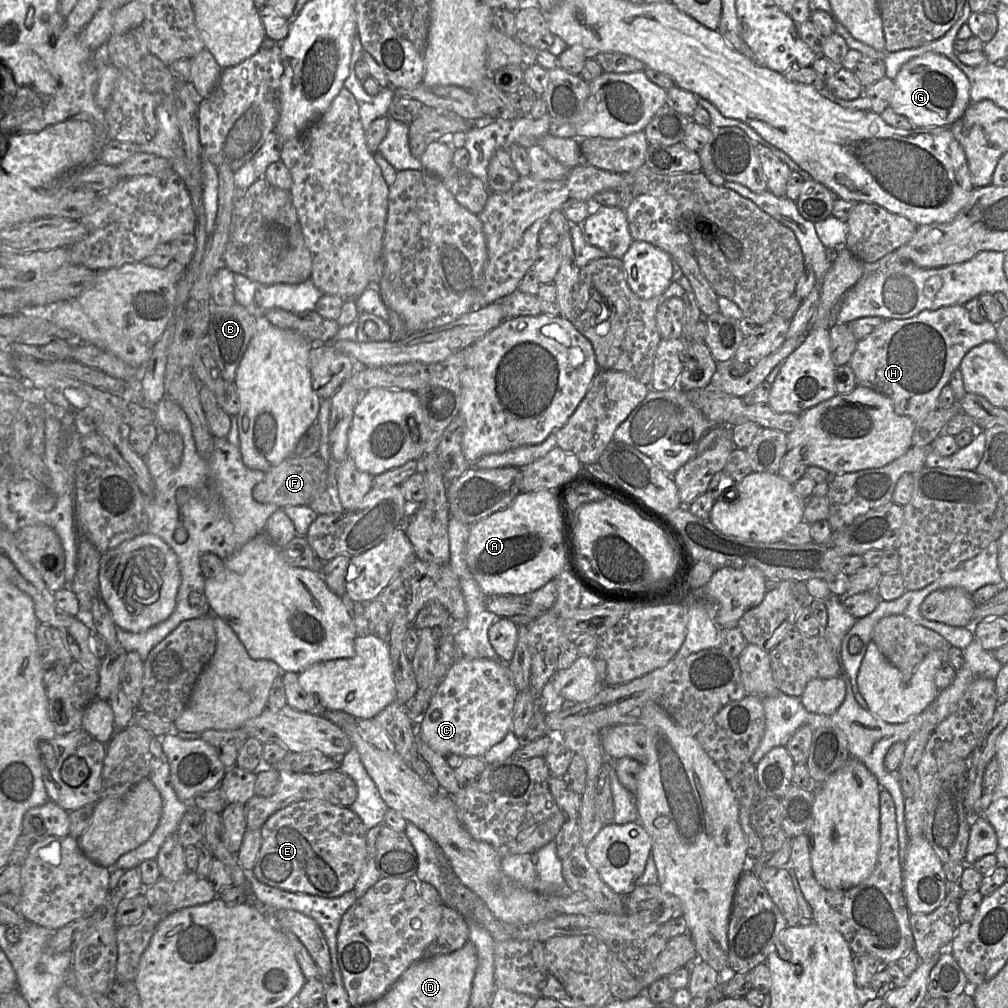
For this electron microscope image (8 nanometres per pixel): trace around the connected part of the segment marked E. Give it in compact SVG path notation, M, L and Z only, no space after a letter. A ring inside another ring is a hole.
M321 800L295 802L271 815L260 831L262 843L252 872L268 886L336 898L354 889L366 864L368 829L349 807Z

